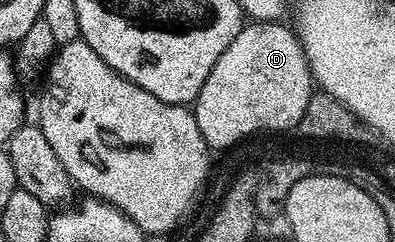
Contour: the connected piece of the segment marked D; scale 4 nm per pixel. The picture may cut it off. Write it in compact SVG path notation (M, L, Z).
M252 21L244 25L243 31L235 37L233 44L229 44L229 48L221 52L221 60L213 64L209 80L205 80L201 92L193 103L195 119L203 127L204 134L211 142L219 145L233 142L241 134L254 132L254 129L260 126L287 126L297 117L302 117L307 110L313 93L311 66L307 62L298 33L290 25L289 27L283 25L282 21Z

